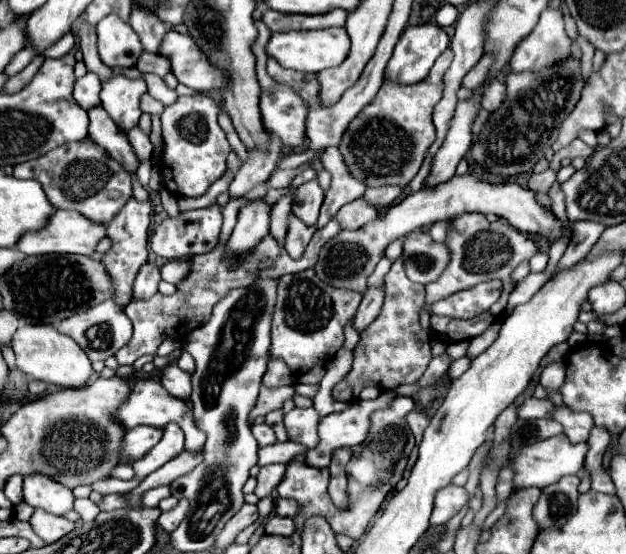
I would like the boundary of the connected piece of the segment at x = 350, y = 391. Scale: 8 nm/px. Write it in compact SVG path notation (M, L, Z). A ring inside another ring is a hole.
M396 259L392 263L390 273L386 275L386 299L382 313L360 333L360 341L354 349L352 369L332 389L332 397L336 401L344 403L356 401L358 393L366 385L376 385L380 391L390 391L398 385L414 383L422 377L432 359L430 337L418 323L418 313L424 307L426 307L424 285L412 283L404 273L402 259Z

